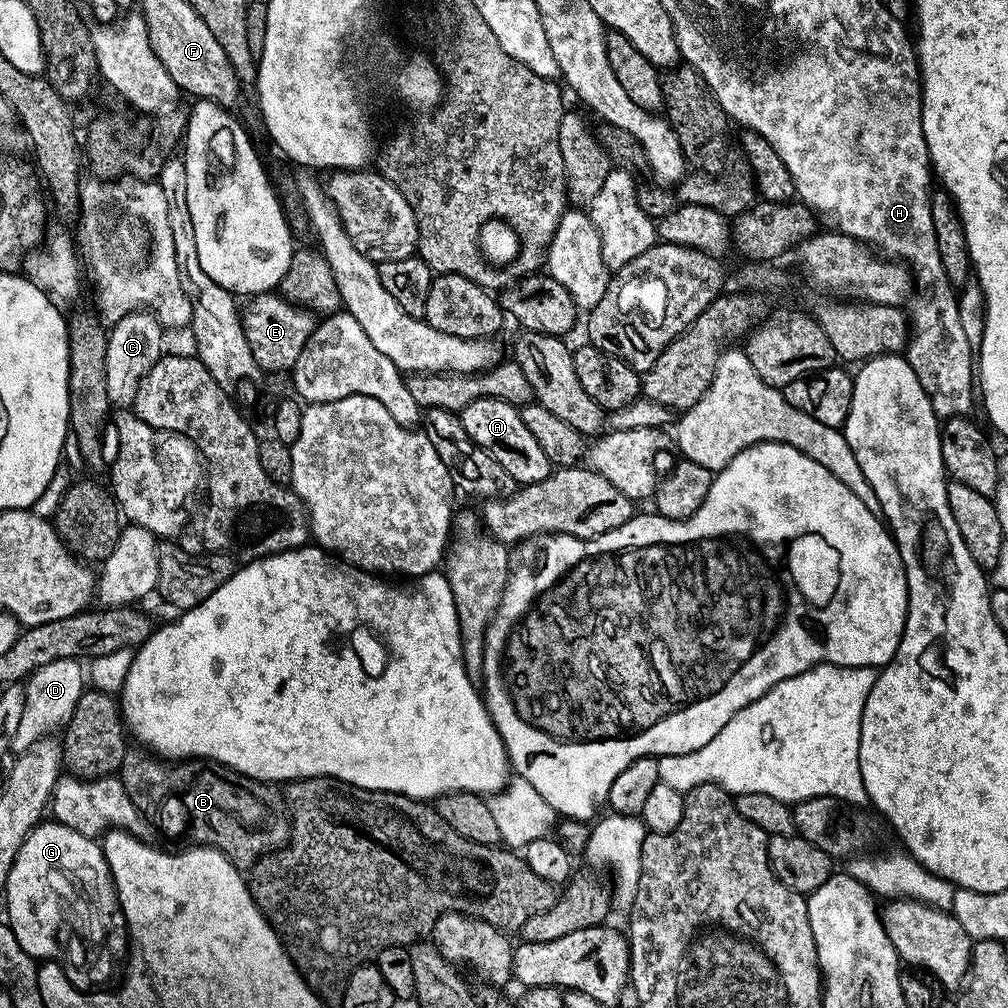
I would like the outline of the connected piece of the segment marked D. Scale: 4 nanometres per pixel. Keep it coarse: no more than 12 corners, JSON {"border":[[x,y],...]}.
{"border":[[55,660],[24,684],[13,749],[63,729],[86,690],[81,661]]}

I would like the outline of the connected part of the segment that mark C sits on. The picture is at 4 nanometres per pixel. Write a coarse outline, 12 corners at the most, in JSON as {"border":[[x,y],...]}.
{"border":[[155,313],[124,315],[106,350],[109,403],[129,409],[164,354]]}

